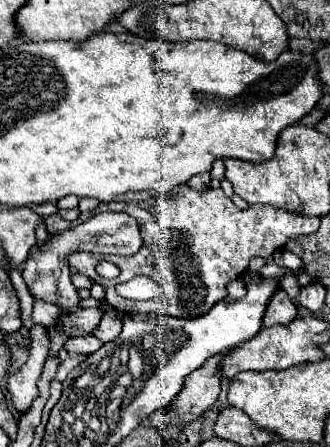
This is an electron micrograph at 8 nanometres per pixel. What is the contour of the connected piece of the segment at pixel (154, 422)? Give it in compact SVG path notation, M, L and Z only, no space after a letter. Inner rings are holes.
M222 352L218 356L212 356L198 368L198 372L192 372L186 378L186 388L178 394L178 400L170 404L168 414L156 412L150 418L144 420L146 426L164 428L166 424L188 424L190 420L202 416L218 398L220 394L220 378L222 378L222 358L228 352Z

